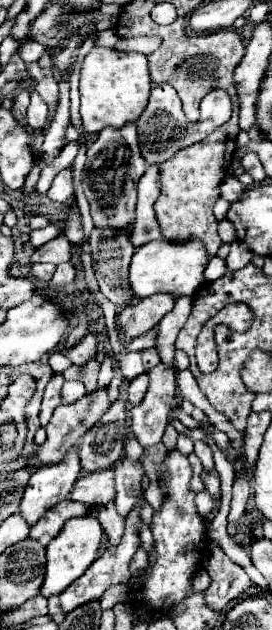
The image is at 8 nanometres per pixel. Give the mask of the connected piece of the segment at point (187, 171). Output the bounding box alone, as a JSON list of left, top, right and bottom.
[155,102,239,258]

